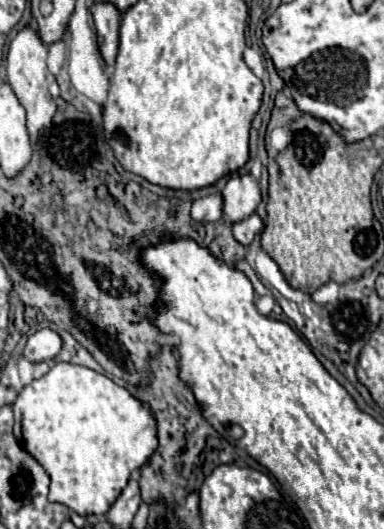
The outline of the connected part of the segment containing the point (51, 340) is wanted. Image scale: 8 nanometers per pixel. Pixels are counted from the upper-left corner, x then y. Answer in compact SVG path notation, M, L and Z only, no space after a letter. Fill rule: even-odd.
M43 328L27 340L23 358L33 364L39 364L39 362L47 362L47 360L55 358L59 354L59 350L61 350L61 338L53 330Z

